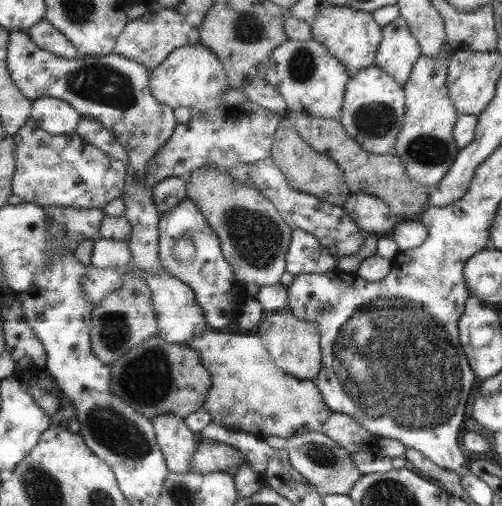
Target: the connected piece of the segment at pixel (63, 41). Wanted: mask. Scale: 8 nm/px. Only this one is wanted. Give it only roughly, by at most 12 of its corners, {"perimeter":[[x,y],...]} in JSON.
{"perimeter":[[48,20],[32,26],[30,40],[59,58],[82,58]]}

